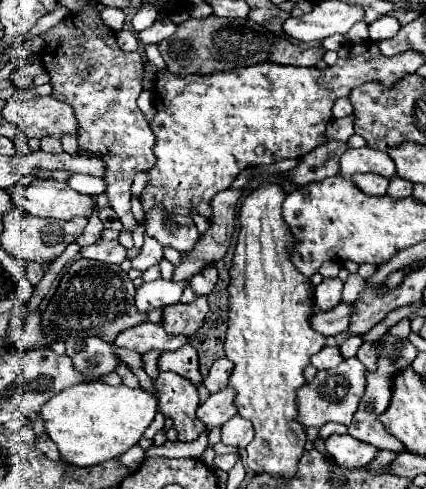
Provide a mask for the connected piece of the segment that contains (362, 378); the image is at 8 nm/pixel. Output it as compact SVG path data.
M356 357L344 359L334 369L318 371L316 377L312 381L306 381L302 389L296 393L296 403L298 403L296 421L302 427L314 427L314 429L320 429L322 425L332 421L350 425L352 415L358 409L358 401L364 395L364 387L366 387L366 369Z

